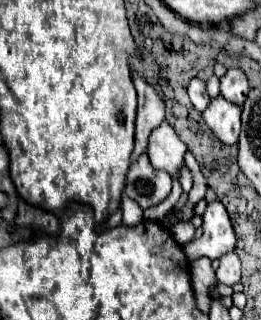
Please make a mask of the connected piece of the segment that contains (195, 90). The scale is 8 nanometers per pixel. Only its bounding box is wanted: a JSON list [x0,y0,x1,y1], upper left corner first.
[188,78,210,112]

